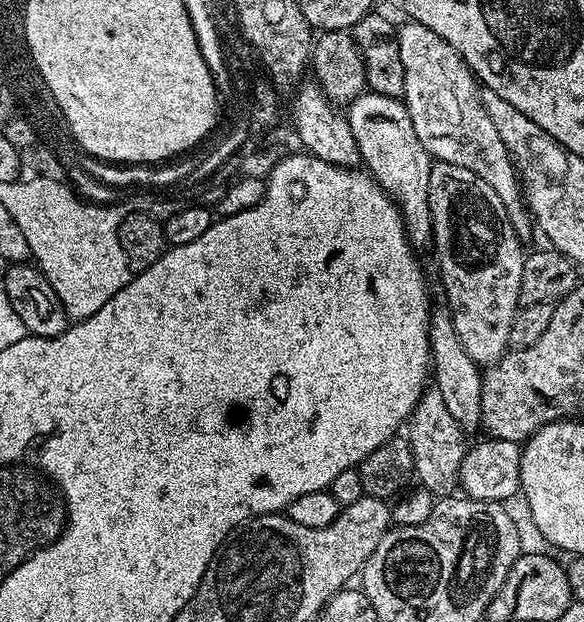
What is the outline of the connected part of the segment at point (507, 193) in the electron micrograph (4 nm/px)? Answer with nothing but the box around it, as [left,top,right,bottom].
[397,20,535,241]

